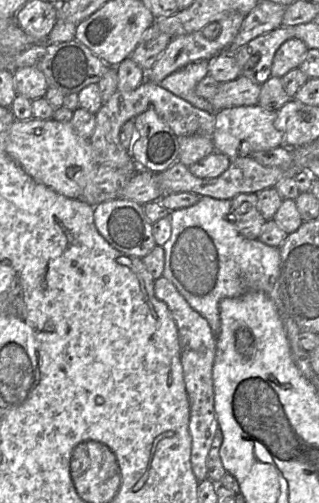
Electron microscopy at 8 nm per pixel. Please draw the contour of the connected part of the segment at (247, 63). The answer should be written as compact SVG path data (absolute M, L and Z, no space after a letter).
M281 26L231 52L241 68L241 75L259 85L265 83L271 77L275 53L284 42L294 37L294 26Z

